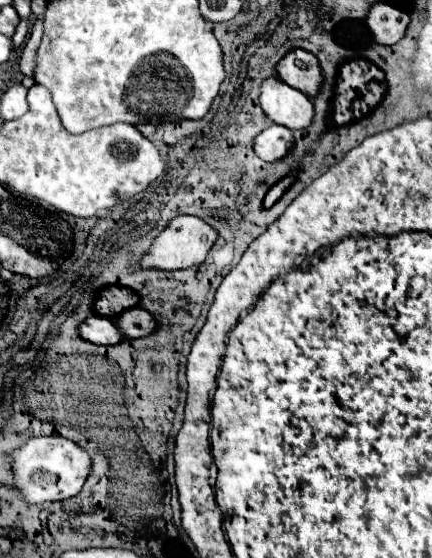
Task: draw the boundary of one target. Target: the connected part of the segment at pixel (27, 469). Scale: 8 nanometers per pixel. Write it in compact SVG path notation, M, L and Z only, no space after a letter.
M33 437L11 453L15 483L27 503L63 501L77 495L91 473L91 457L77 443L63 437Z

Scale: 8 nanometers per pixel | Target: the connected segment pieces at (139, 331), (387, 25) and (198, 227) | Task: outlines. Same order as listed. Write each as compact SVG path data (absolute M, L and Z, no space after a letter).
M133 307L133 309L125 311L123 315L119 315L115 319L115 323L127 339L147 337L157 329L157 321L153 319L153 315L145 309L139 309L139 307Z
M375 3L367 15L367 27L381 45L395 45L405 37L409 15L389 3Z
M195 215L175 217L167 225L167 229L157 237L157 241L151 245L151 251L145 257L141 257L141 267L173 271L173 269L189 269L193 265L201 265L205 261L209 249L215 245L217 237L219 237L217 229L213 229L209 223L205 223L203 219L199 219Z

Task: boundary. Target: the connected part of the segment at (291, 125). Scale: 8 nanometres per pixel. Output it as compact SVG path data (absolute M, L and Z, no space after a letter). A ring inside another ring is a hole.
M269 77L263 81L259 101L269 119L291 131L305 129L309 127L309 123L313 123L311 99L277 77Z

